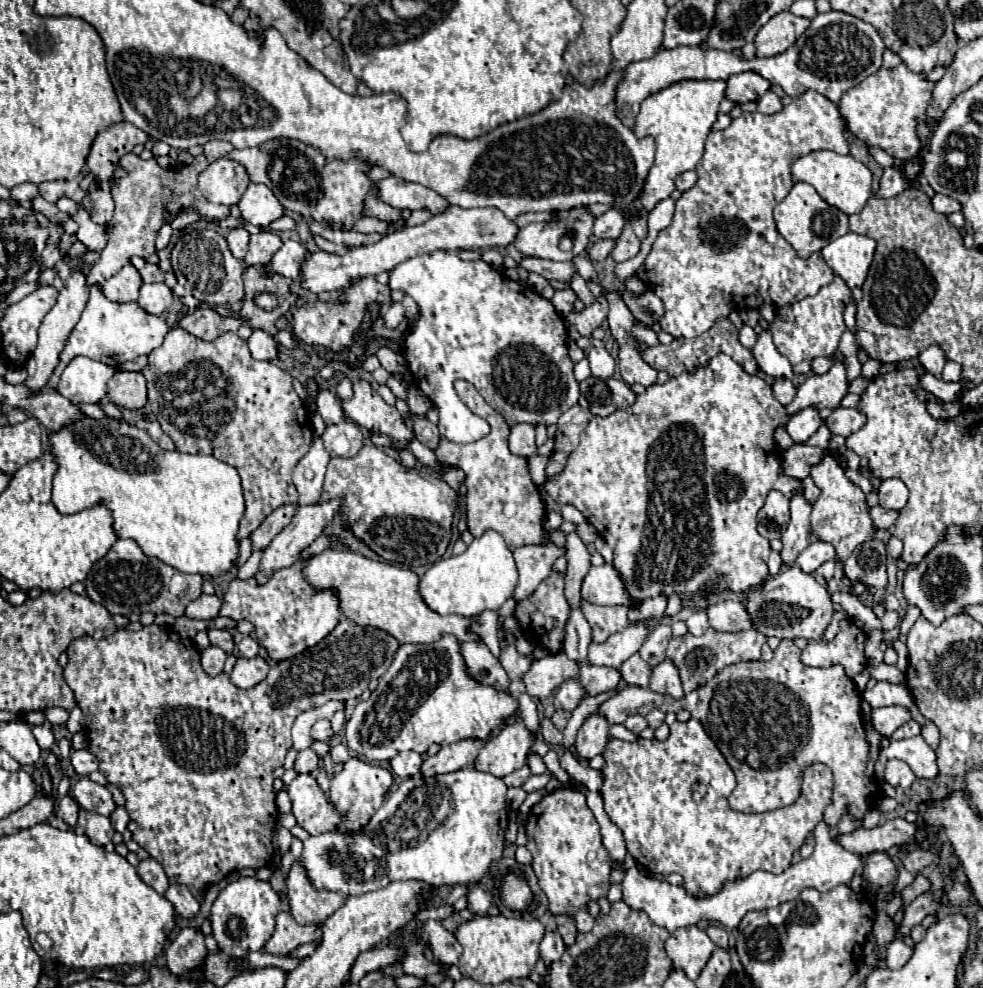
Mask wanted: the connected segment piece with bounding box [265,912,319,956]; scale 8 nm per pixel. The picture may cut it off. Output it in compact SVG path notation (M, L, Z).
M279 912L277 924L271 940L265 944L265 952L275 956L285 956L291 950L295 950L301 944L309 944L315 940L319 924L307 924L301 926L295 922L291 912Z

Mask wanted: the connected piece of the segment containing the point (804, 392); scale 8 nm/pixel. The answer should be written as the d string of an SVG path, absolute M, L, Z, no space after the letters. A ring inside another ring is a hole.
M835 358L827 374L809 376L799 388L791 404L787 404L787 414L795 414L807 406L811 408L839 408L843 396L847 394L847 366L843 360Z

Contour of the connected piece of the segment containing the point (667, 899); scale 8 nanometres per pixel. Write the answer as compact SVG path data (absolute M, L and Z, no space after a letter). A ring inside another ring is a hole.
M821 822L815 828L815 850L813 854L799 862L789 866L785 872L771 874L757 870L749 874L747 878L739 880L727 880L721 888L721 892L713 896L689 896L683 886L671 886L669 882L661 882L657 878L645 876L639 872L637 866L629 868L625 878L623 878L623 900L635 908L635 910L645 910L647 916L659 924L665 926L669 932L675 932L677 928L697 924L701 920L715 920L721 922L727 928L737 928L741 918L751 912L751 910L767 910L773 906L779 906L783 902L795 900L805 888L815 888L819 892L827 892L837 888L839 884L847 884L853 874L863 866L861 858L853 852L847 852L843 846L839 846L835 840L831 840L827 832L827 824Z

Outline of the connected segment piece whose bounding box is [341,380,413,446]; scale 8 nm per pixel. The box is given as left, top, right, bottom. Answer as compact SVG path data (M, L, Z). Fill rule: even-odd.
M359 380L353 384L353 398L341 402L345 416L349 416L357 426L367 428L369 432L385 432L391 434L395 446L403 446L413 438L405 420L397 412L395 406L389 406L367 380Z

